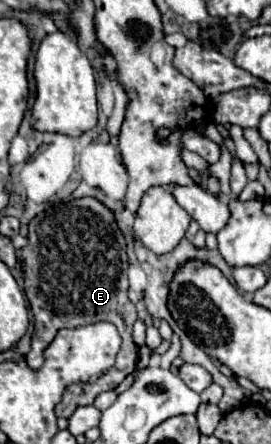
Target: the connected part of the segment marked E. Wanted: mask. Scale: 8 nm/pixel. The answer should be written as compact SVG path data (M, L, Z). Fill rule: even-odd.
M82 197L68 203L52 205L36 215L28 225L28 245L22 247L24 291L34 315L34 333L26 361L32 369L40 369L44 349L62 327L82 327L96 321L110 321L118 327L122 347L116 365L94 383L72 385L60 405L58 417L70 417L78 407L92 405L96 395L114 389L128 373L136 369L138 347L132 339L132 325L138 319L134 303L128 299L128 257L126 243L116 225L114 215L94 197Z

